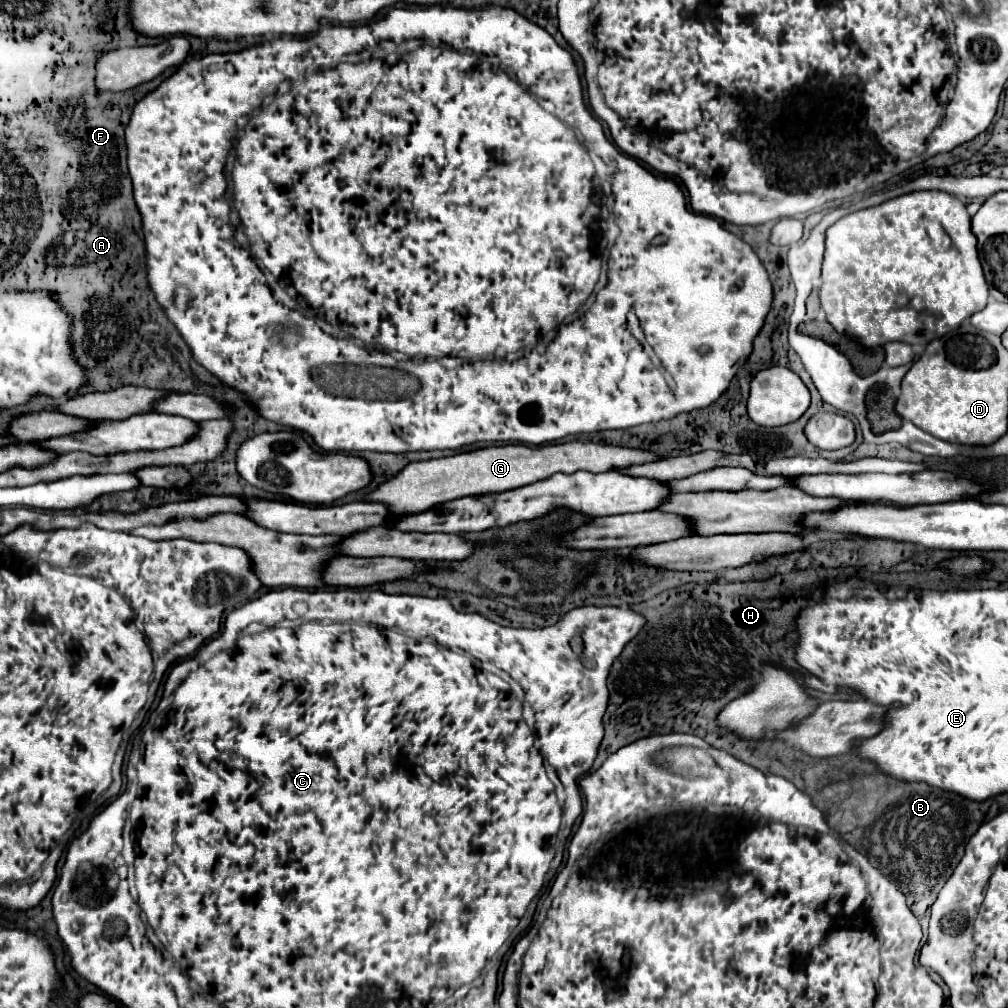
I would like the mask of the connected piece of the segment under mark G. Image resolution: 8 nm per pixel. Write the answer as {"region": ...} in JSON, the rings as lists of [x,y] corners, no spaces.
{"region":[[[568,441],[568,443],[542,445],[542,447],[526,447],[526,445],[486,447],[486,449],[476,449],[476,451],[468,451],[468,453],[460,453],[452,457],[410,463],[396,477],[392,477],[384,485],[380,485],[374,493],[370,493],[366,501],[386,503],[392,515],[422,513],[434,505],[440,505],[452,499],[530,485],[530,483],[548,479],[550,475],[558,471],[574,473],[582,469],[590,473],[604,473],[614,467],[630,467],[630,465],[640,465],[640,463],[656,461],[656,459],[660,457],[642,449],[612,447],[612,445],[582,443],[582,441]]]}

